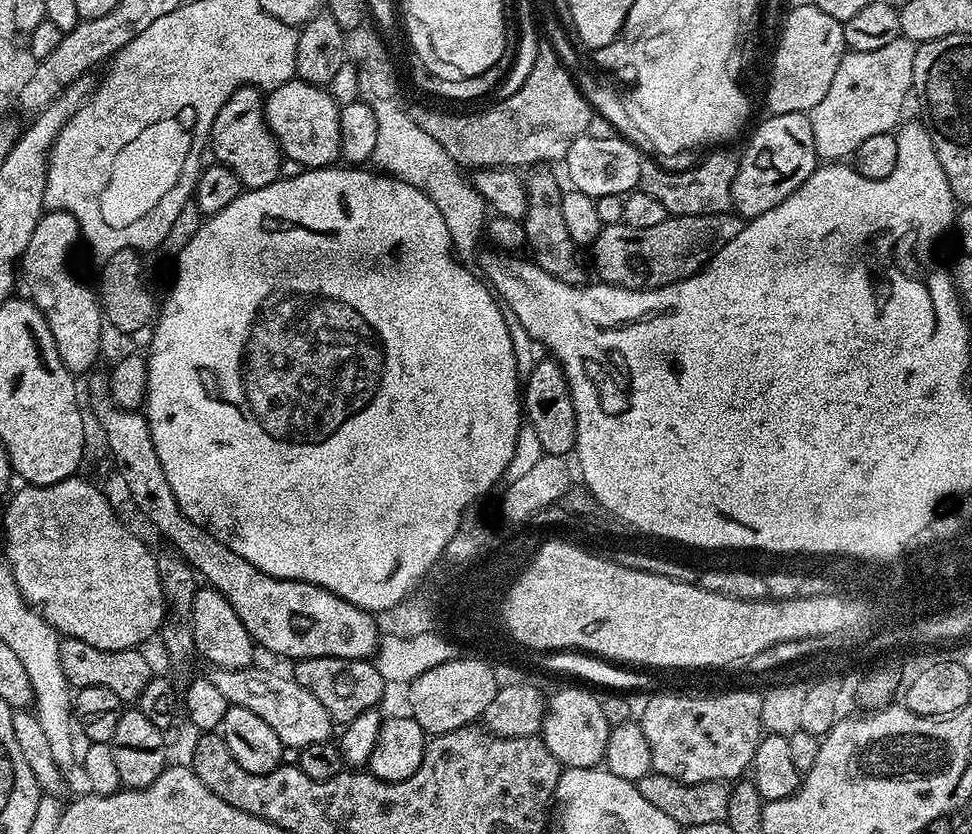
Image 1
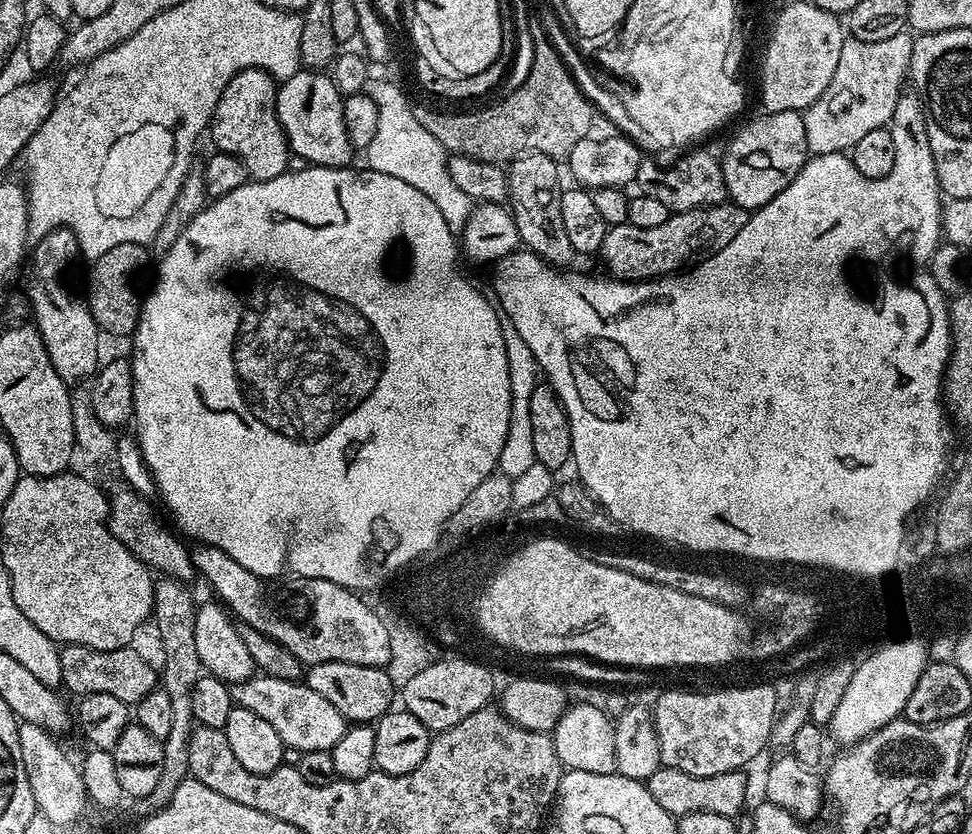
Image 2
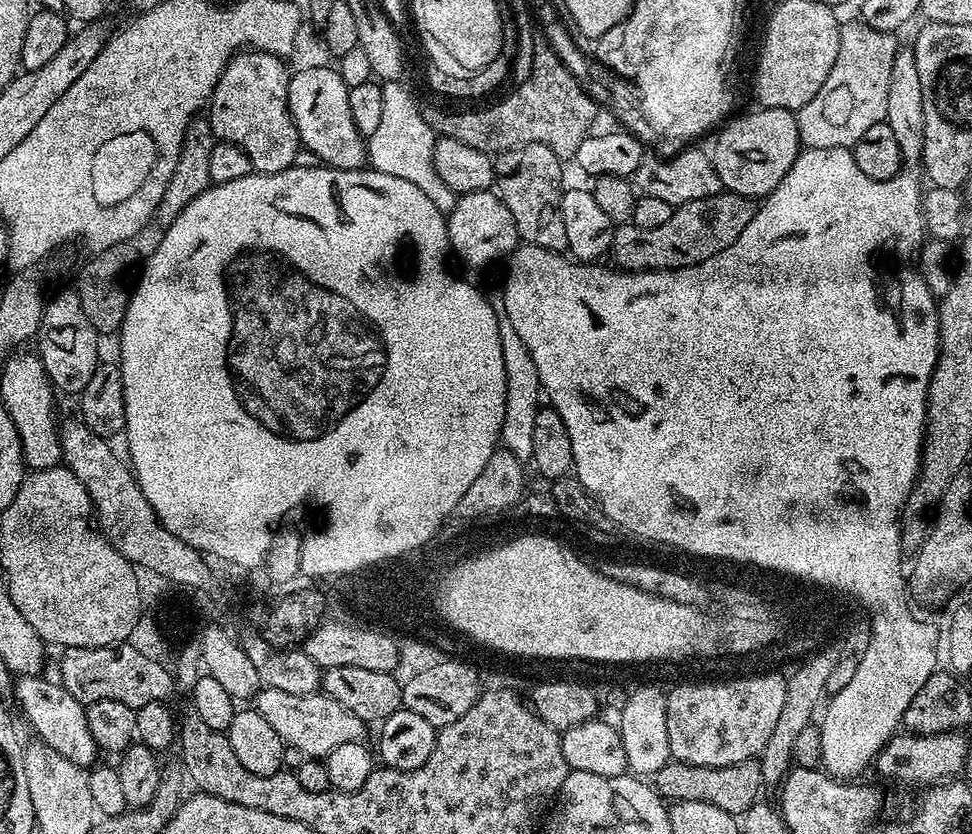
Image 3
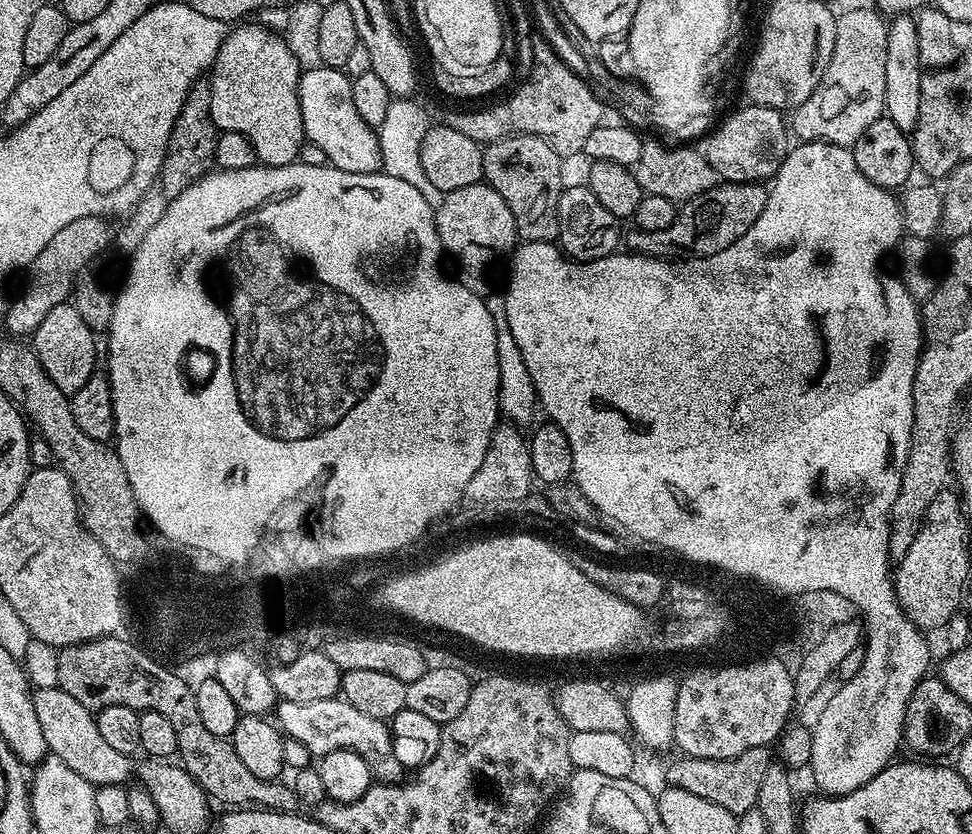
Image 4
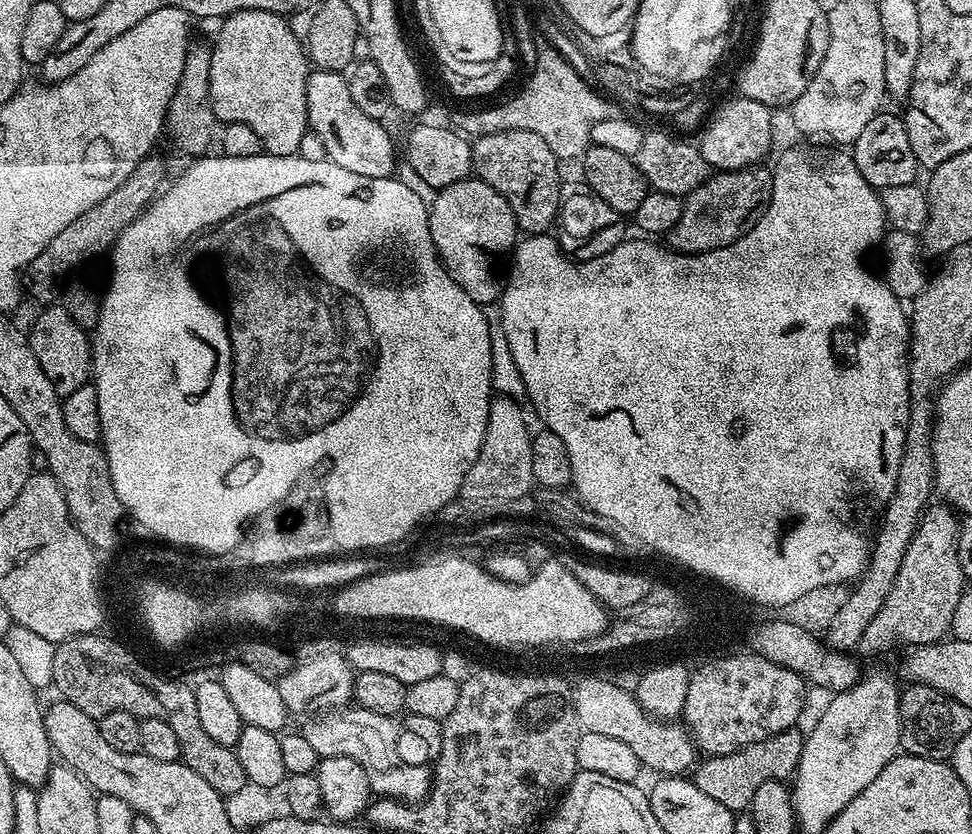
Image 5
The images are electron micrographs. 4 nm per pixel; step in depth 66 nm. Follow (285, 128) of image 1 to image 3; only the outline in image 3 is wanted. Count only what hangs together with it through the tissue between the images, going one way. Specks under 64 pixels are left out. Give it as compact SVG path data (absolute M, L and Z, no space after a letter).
M335 67L300 68L288 78L288 109L298 126L301 145L318 154L321 165L329 168L363 168L368 146L350 115L350 94Z

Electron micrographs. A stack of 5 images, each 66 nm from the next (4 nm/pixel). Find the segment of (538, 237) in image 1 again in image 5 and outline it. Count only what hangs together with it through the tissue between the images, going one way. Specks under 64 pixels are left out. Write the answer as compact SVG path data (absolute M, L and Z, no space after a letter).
M510 130L477 136L471 141L472 171L502 194L513 210L516 223L525 233L544 234L557 223L561 198L561 165L556 155L530 130Z

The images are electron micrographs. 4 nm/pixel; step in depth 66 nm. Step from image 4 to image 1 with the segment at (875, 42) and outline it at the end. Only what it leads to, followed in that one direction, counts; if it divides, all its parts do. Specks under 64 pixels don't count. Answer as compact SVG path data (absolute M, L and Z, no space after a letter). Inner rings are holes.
M898 38L879 50L845 51L838 70L830 81L826 98L810 113L816 155L824 162L840 162L855 157L858 146L874 134L886 134L901 123L904 103L913 91L914 54L917 45ZM901 115L901 116L900 116ZM848 156L848 157L844 157Z

